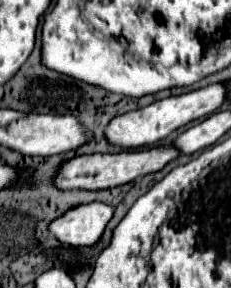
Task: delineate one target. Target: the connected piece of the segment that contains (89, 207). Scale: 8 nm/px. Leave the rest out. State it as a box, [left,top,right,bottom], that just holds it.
[49,202,113,246]

